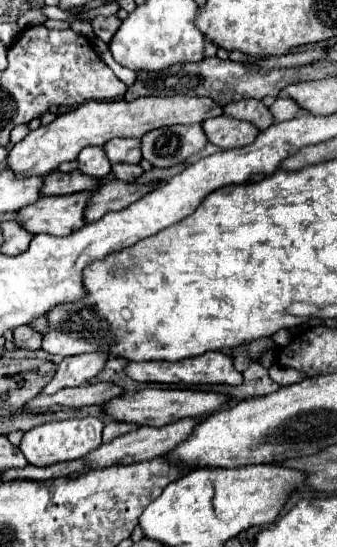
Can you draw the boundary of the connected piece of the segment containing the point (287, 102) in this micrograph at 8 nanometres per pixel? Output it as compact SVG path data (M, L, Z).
M277 97L275 103L269 107L269 111L273 113L275 121L287 121L287 119L297 117L301 107L295 101L291 101L289 97Z

